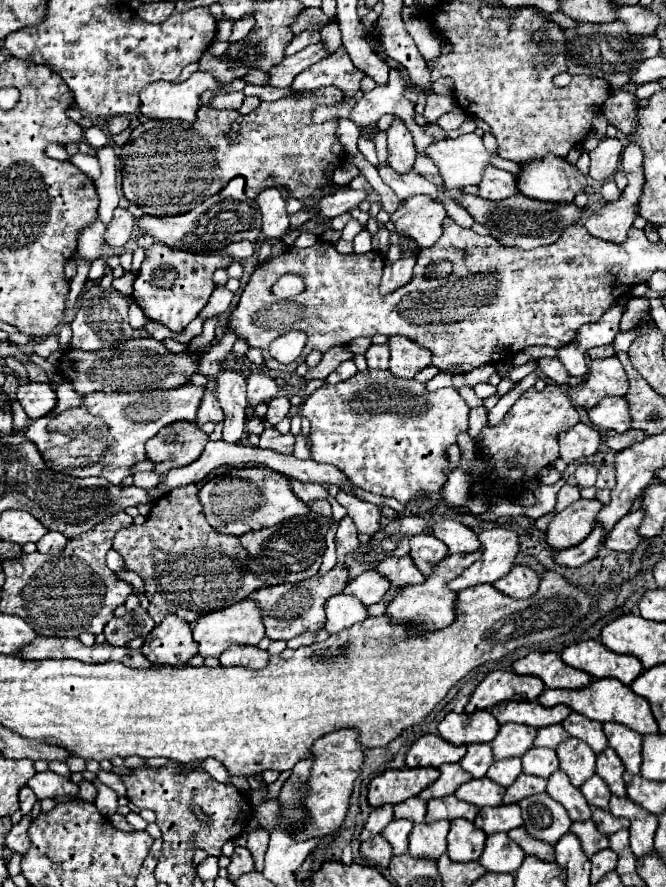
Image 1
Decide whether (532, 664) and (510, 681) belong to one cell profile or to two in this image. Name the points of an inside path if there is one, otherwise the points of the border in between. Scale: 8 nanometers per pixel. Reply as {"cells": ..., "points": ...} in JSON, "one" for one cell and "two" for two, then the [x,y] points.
{"cells":"two","points":[[509,668],[510,670],[516,672],[516,674],[537,676],[538,678],[540,678],[542,682],[544,682],[545,687]]}

